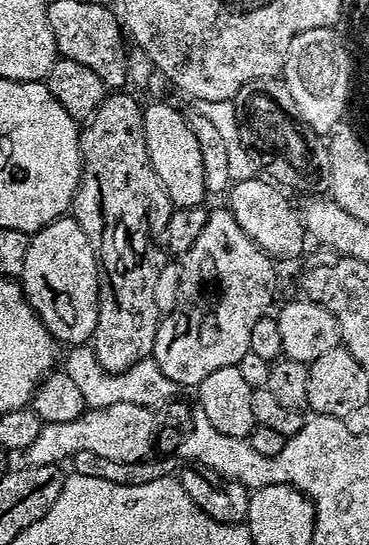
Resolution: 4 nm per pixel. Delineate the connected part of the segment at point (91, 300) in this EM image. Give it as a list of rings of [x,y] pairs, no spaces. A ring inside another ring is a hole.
[[[57,218],[30,237],[19,285],[37,319],[58,343],[85,344],[92,339],[99,293],[97,251],[91,248],[76,218]]]

